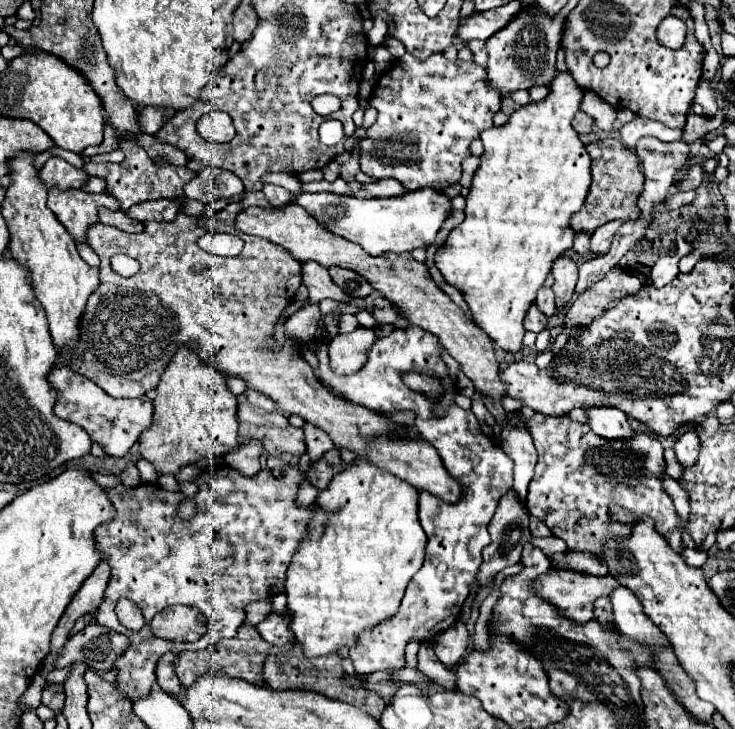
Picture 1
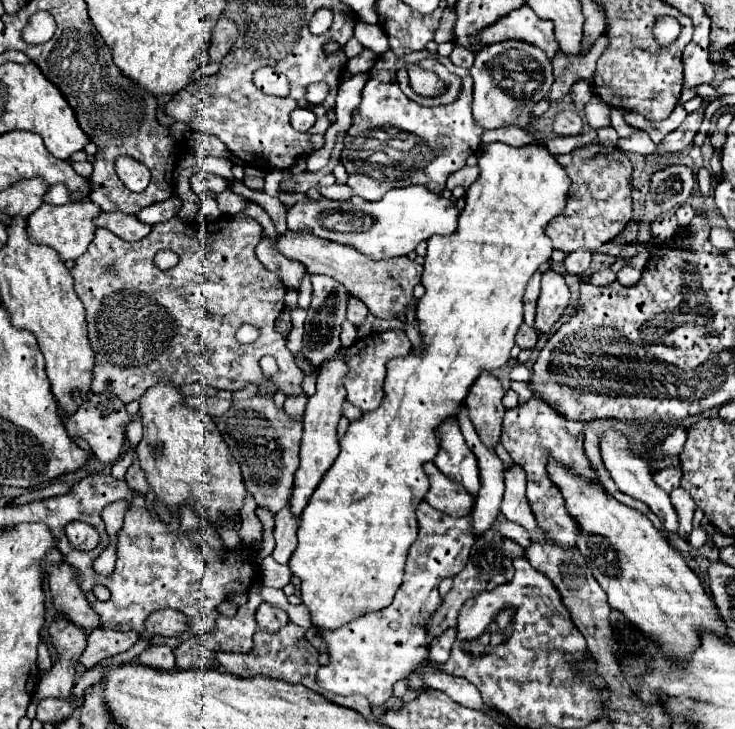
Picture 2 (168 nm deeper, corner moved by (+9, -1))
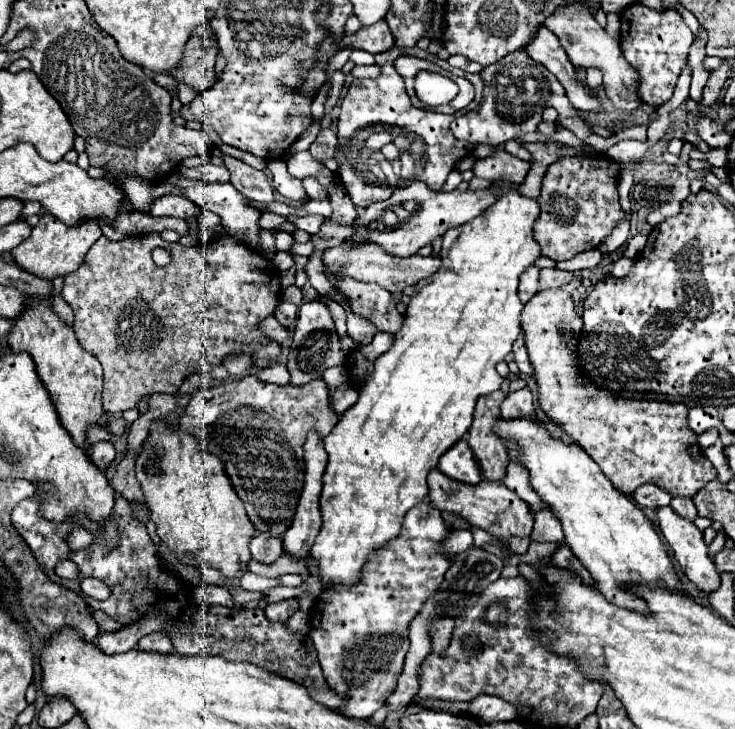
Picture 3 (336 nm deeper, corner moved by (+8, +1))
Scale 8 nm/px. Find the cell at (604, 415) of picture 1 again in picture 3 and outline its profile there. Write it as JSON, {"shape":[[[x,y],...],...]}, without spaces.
{"shape":[[[669,505],[667,507],[659,507],[657,509],[657,517],[659,517],[659,527],[661,527],[661,533],[665,537],[665,541],[671,545],[673,553],[675,553],[675,559],[679,561],[679,565],[683,567],[685,575],[703,591],[703,593],[711,593],[717,589],[717,583],[719,583],[719,575],[717,575],[717,569],[715,569],[715,563],[713,559],[709,557],[707,553],[707,545],[703,543],[703,533],[697,529],[697,525],[681,515],[677,515]]]}

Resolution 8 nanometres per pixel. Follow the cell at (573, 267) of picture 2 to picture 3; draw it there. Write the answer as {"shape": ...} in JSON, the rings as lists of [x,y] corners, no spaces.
{"shape":[[[541,269],[539,289],[561,287],[563,283],[569,283],[573,277],[575,277],[575,273],[573,273],[573,271],[561,271],[561,269]]]}

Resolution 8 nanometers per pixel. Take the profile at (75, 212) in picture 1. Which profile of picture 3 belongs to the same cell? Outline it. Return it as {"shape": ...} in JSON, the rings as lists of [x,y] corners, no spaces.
{"shape":[[[43,213],[39,223],[33,227],[29,239],[25,239],[19,247],[15,247],[11,251],[11,255],[21,269],[27,269],[29,273],[33,273],[41,279],[53,279],[57,275],[67,275],[69,271],[75,271],[79,267],[79,263],[83,261],[85,251],[89,251],[89,247],[101,235],[103,233],[101,233],[97,219],[85,219],[81,225],[69,227],[69,225],[61,223],[57,217]]]}

